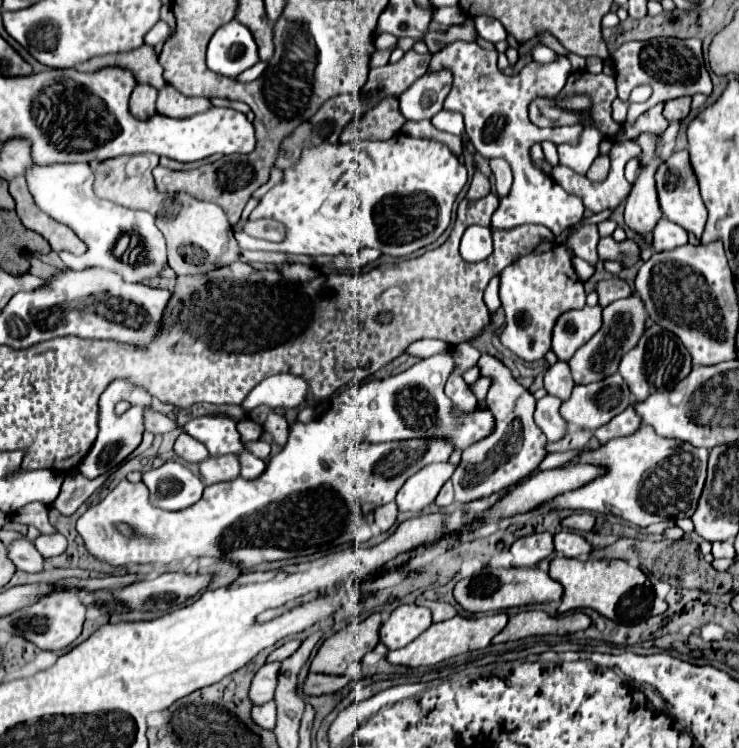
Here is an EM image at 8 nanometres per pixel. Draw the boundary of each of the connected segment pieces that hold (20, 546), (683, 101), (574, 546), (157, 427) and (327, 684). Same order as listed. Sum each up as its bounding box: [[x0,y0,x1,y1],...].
[[8,538,44,572],[664,96,692,122],[554,530,592,558],[146,410,178,434],[304,674,352,696]]

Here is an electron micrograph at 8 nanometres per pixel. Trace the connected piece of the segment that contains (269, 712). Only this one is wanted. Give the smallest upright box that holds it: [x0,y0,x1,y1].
[252,702,276,730]

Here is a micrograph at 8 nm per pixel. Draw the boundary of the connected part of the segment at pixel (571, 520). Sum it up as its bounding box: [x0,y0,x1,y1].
[562,512,596,532]

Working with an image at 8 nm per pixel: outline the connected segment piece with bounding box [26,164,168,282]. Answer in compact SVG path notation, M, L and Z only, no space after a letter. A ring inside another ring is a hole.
M52 164L52 166L34 166L26 174L28 188L42 212L46 212L56 222L72 228L76 236L86 242L88 250L84 256L74 256L66 251L59 252L61 260L74 270L100 266L112 272L118 272L126 282L144 282L148 278L160 278L168 260L166 260L166 240L158 226L154 224L154 216L142 210L130 210L112 202L106 202L94 194L94 172L88 164ZM136 232L146 250L148 264L140 264L132 268L130 264L122 264L114 258L112 250L116 240L122 234Z

